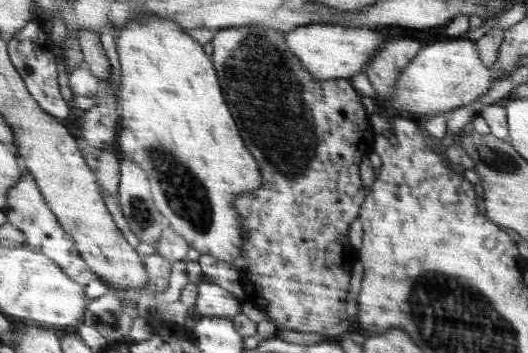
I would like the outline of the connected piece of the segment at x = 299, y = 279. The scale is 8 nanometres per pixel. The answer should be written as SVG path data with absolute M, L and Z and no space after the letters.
M240 26L240 28L225 28L214 31L215 35L209 45L209 53L213 66L218 77L218 84L224 94L224 100L232 112L232 118L238 127L240 136L250 150L250 154L256 158L262 186L248 193L237 194L235 207L242 223L242 258L246 260L246 265L238 270L240 282L244 286L244 303L252 304L254 308L266 312L270 318L274 318L282 328L300 332L320 332L326 336L338 336L344 334L351 325L346 314L346 298L348 298L348 288L350 288L350 272L356 262L356 250L350 246L348 232L350 225L358 218L360 204L364 202L366 190L363 188L359 172L361 160L373 152L375 134L370 126L369 116L362 105L362 95L351 85L349 79L328 79L322 80L312 76L302 63L296 58L286 44L285 34L282 31L272 30L266 26Z

